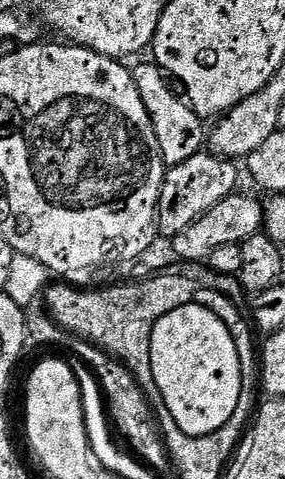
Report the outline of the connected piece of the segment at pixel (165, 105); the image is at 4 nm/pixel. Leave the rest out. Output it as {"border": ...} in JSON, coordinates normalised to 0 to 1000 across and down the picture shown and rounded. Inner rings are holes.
{"border":[[[516,127],[516,132],[491,134],[484,142],[474,138],[463,154],[477,186],[505,211],[505,228],[519,228],[533,269],[547,278],[554,322],[568,326],[568,336],[586,351],[632,344],[632,336],[660,336],[660,328],[698,322],[716,307],[712,242],[684,236],[667,225],[663,213],[621,188],[611,192],[596,184],[600,167],[586,163],[551,132]]]}

